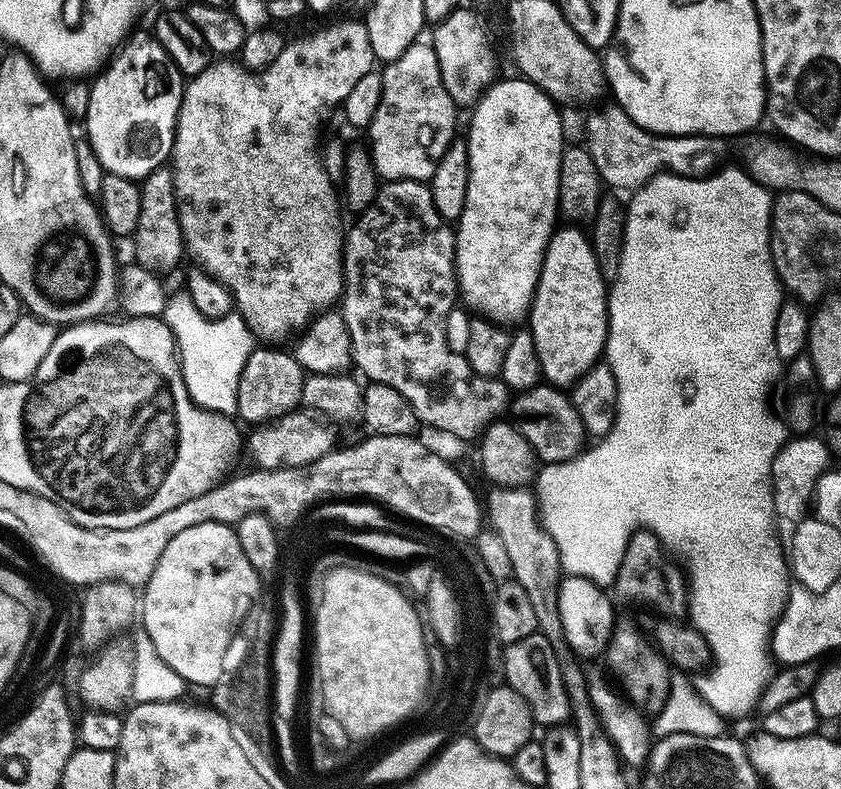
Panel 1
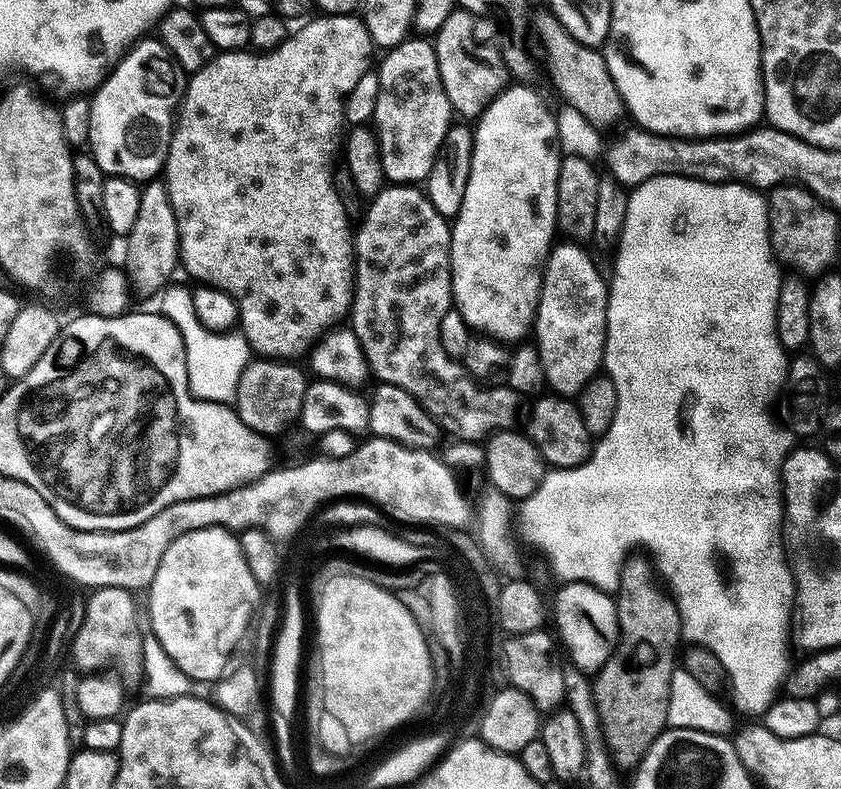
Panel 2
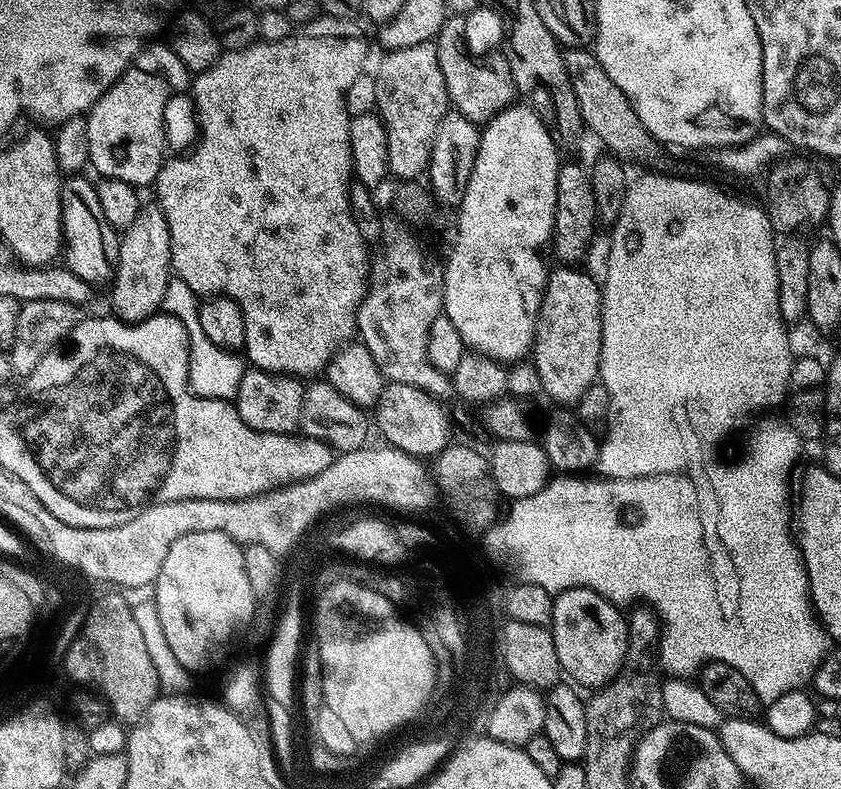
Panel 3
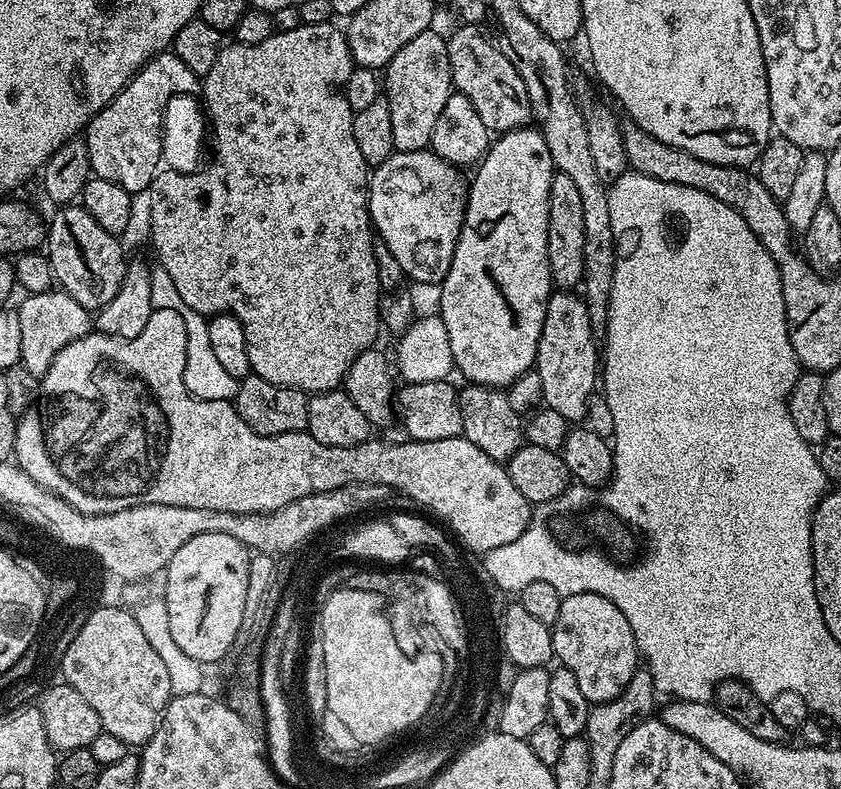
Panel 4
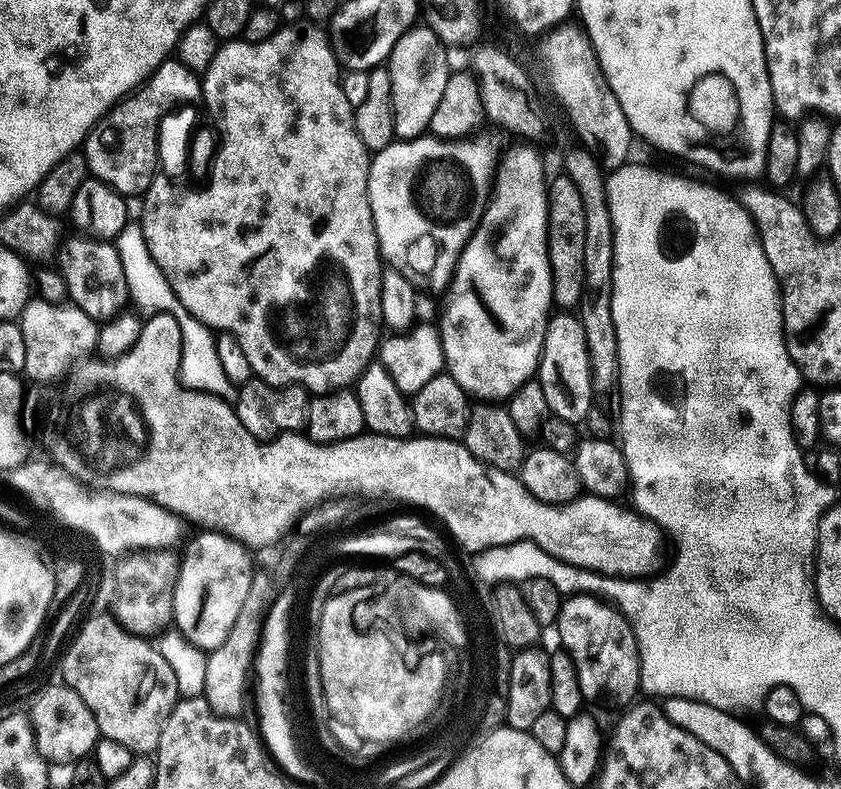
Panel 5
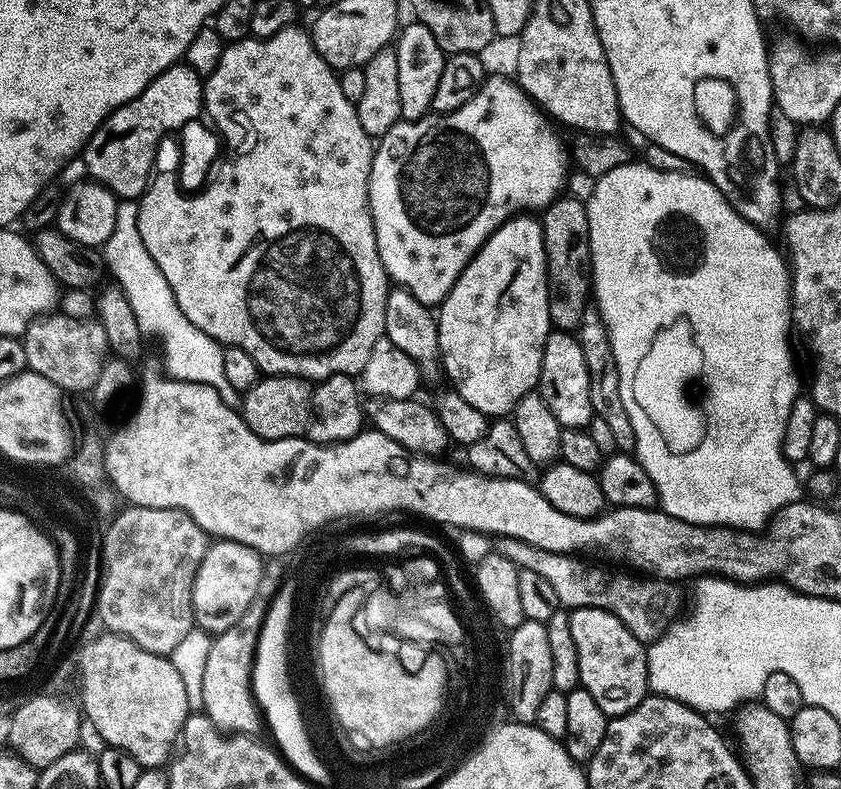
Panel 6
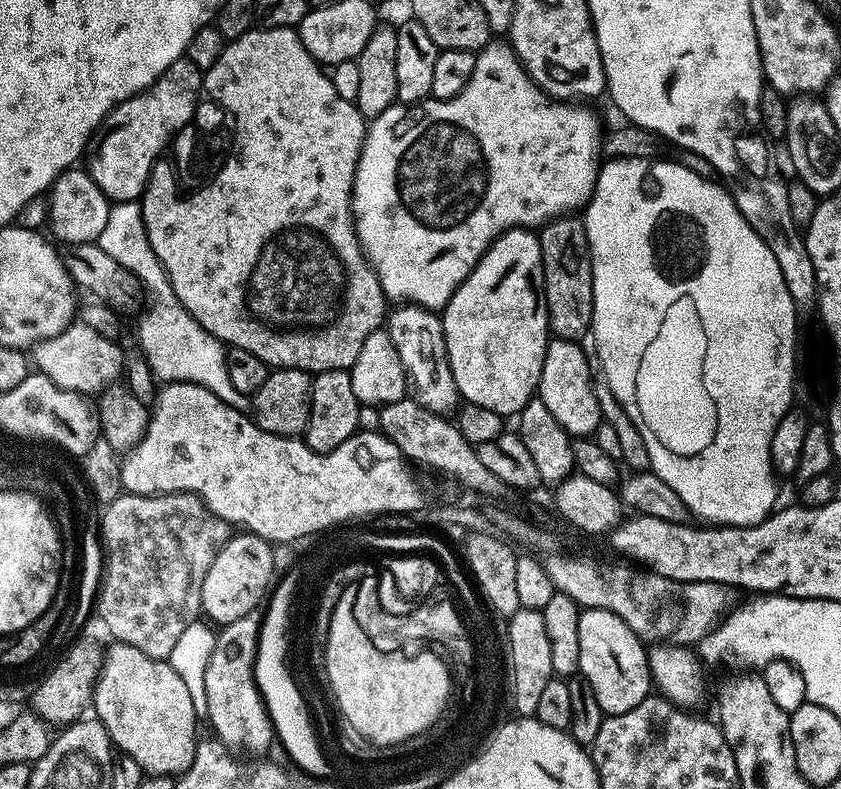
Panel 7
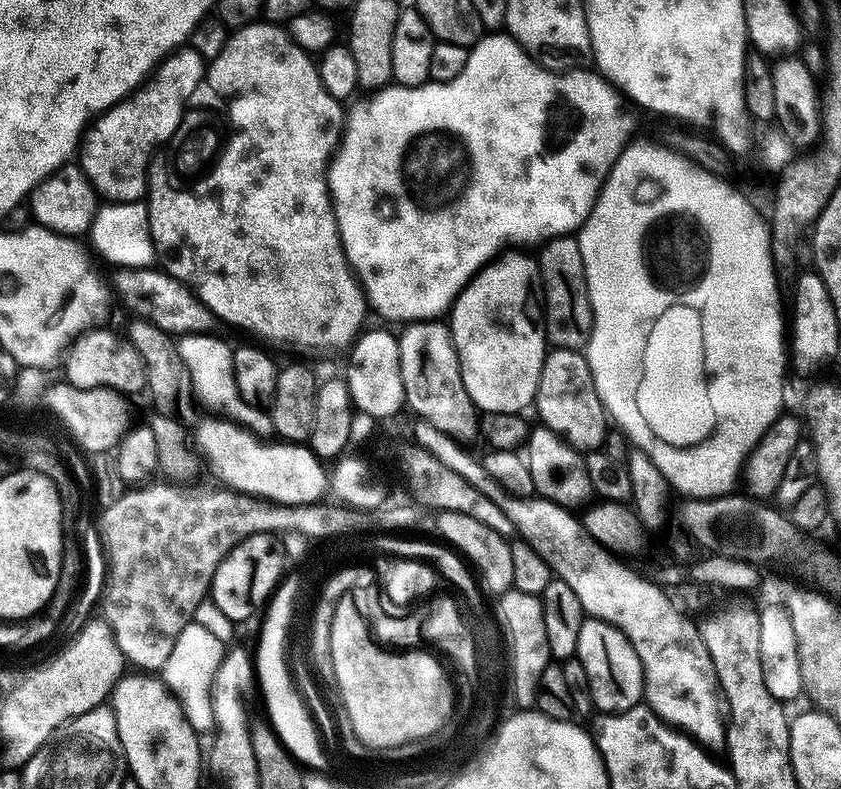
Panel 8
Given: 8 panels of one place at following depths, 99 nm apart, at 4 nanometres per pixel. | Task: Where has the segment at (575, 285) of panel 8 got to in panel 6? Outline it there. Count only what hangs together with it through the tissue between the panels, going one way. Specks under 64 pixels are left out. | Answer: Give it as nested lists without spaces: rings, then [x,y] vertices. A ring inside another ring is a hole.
[[[557,195],[543,209],[540,229],[544,235],[544,253],[548,267],[548,309],[552,327],[556,330],[575,330],[580,327],[582,314],[590,302],[592,286],[592,255],[590,254],[590,230],[588,206],[576,196]]]

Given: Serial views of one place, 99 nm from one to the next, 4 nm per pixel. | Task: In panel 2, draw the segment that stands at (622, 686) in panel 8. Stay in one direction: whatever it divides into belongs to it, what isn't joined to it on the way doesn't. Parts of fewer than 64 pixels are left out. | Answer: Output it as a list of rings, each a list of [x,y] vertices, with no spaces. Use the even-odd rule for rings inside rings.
[[[573,580],[571,582],[564,582],[559,585],[560,589],[556,592],[556,601],[551,601],[550,604],[550,616],[556,619],[556,632],[555,635],[558,637],[560,635],[560,640],[564,643],[564,648],[568,651],[567,659],[574,665],[577,670],[585,672],[587,674],[595,674],[599,672],[600,667],[608,661],[609,658],[612,656],[613,650],[616,649],[616,643],[620,641],[620,627],[618,626],[618,614],[616,613],[616,602],[615,599],[609,593],[604,592],[601,588],[595,588],[593,584],[583,584],[582,582],[578,582],[577,580]]]

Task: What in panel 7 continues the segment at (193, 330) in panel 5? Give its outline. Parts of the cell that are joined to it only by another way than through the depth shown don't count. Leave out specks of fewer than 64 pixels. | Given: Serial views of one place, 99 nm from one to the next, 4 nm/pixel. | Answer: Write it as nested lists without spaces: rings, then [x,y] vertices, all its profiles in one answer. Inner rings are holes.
[[[127,200],[121,204],[113,203],[108,210],[106,230],[102,230],[99,241],[102,250],[118,262],[130,274],[134,274],[141,285],[152,295],[152,305],[148,313],[140,320],[140,343],[138,348],[144,353],[155,379],[160,382],[179,382],[197,384],[210,390],[222,402],[231,408],[247,413],[250,408],[249,397],[244,396],[230,382],[230,374],[226,374],[225,345],[214,339],[209,332],[178,302],[174,290],[164,273],[162,262],[158,262],[158,254],[148,241],[146,222],[142,218],[142,210],[135,200]]]

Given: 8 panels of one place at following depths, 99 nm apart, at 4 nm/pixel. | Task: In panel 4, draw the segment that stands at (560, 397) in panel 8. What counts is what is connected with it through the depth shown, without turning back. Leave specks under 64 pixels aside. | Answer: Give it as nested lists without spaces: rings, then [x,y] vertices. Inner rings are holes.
[[[556,290],[548,297],[546,318],[536,351],[534,370],[542,378],[543,403],[570,422],[584,420],[588,400],[598,384],[598,336],[590,326],[583,299],[572,290]]]

